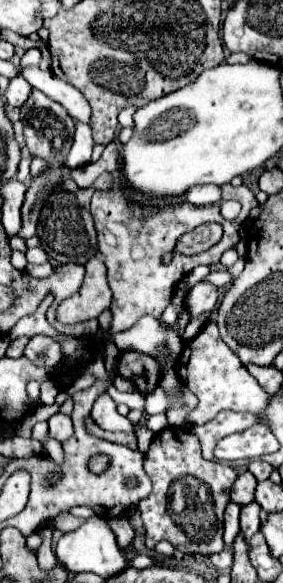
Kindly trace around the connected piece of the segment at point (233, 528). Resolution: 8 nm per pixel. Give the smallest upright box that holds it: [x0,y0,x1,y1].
[223,501,241,547]

